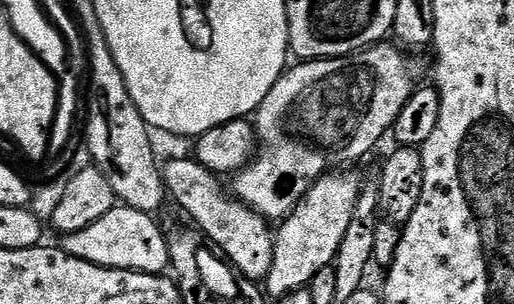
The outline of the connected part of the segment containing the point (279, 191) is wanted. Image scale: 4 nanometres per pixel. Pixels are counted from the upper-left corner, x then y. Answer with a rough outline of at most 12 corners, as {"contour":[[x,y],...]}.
{"contour":[[394,43],[288,67],[233,195],[282,222],[395,127]]}

